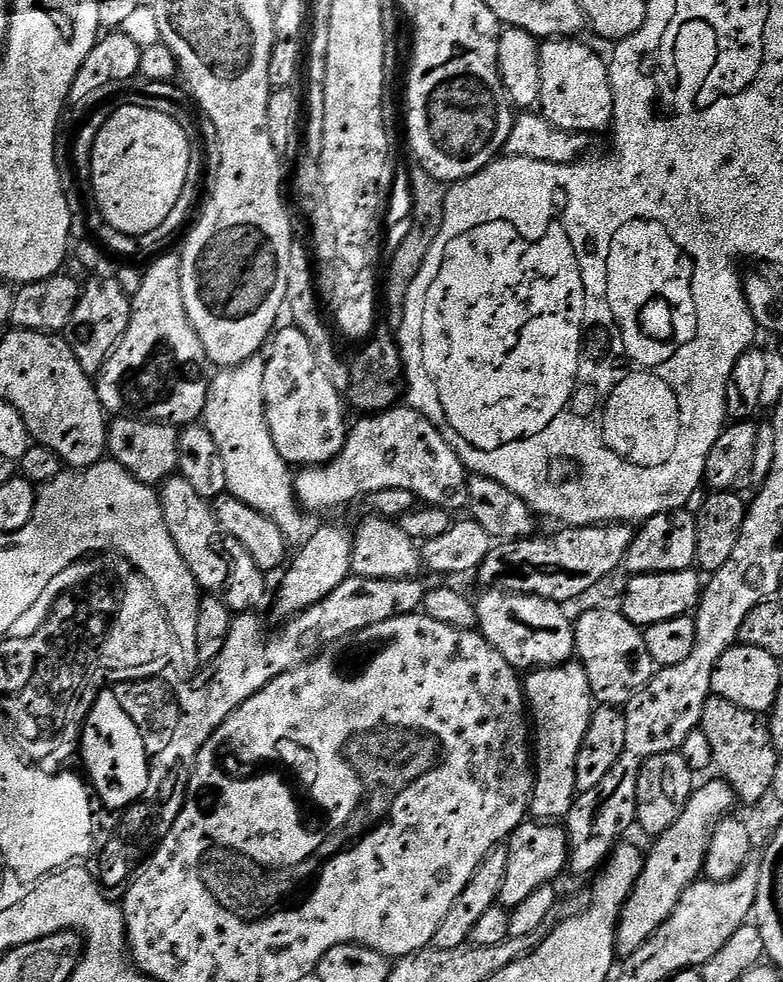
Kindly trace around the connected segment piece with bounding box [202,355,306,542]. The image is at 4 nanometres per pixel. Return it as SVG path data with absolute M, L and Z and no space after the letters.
M263 355L252 356L237 368L217 371L211 377L208 386L208 401L204 407L202 423L210 430L210 434L214 434L214 442L218 442L218 454L222 454L222 463L226 466L227 495L238 498L246 502L246 506L266 514L284 532L289 541L300 542L306 536L305 513L296 499L293 469L284 461L282 454L278 454L278 446L274 446L274 438L270 438L270 426L266 422L264 405L264 362Z

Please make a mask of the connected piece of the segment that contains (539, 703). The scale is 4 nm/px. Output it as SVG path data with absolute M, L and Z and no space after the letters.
M569 662L556 668L529 671L522 683L530 724L534 729L534 783L530 812L537 821L560 822L567 817L578 795L574 766L578 766L578 750L582 750L582 738L586 738L594 711L590 678L586 678L586 670L579 662Z

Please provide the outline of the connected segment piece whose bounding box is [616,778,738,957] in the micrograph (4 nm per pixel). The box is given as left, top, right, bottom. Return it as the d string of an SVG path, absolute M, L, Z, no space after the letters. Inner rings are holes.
M713 778L693 791L686 802L678 822L670 826L661 836L655 837L652 849L647 849L644 858L644 869L624 904L620 922L616 930L616 951L621 957L634 954L642 942L646 942L670 918L674 906L678 906L678 898L686 889L701 879L704 870L704 855L708 852L708 843L717 820L729 815L738 801L732 793L731 786L724 780Z

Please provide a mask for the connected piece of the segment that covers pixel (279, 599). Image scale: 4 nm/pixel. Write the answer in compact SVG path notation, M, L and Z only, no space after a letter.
M324 526L301 545L300 554L289 563L274 600L274 612L282 618L292 619L312 605L324 601L352 574L353 535L340 526Z

